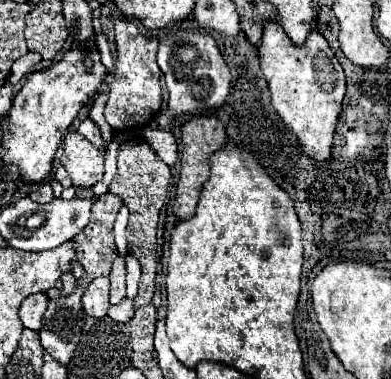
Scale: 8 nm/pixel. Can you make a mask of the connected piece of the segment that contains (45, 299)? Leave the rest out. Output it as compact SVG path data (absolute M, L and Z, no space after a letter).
M37 292L25 298L25 304L21 304L21 312L19 312L23 326L29 330L41 330L47 304L49 304L49 296L45 292Z

